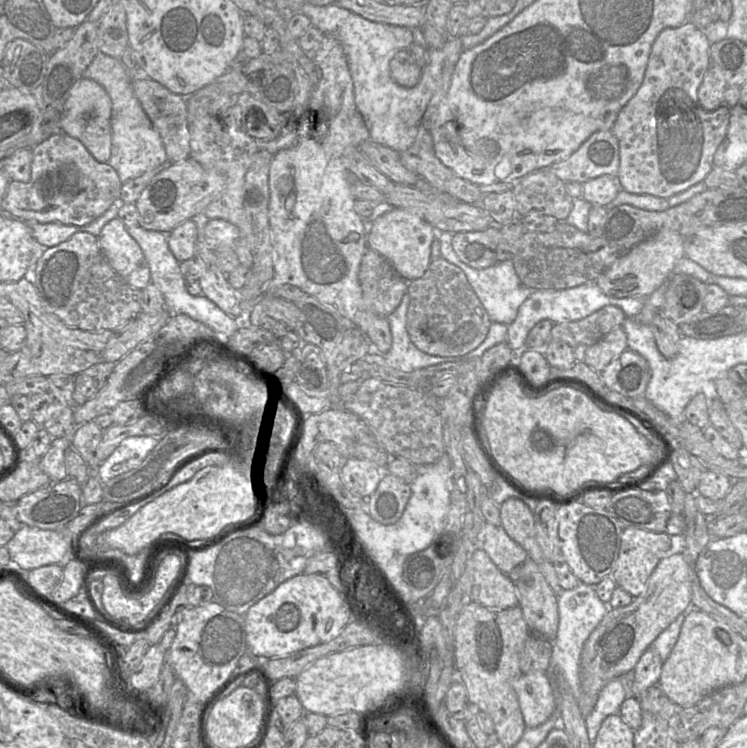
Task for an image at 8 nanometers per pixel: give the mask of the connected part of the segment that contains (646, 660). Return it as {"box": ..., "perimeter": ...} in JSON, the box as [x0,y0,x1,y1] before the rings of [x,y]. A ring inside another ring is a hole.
{"box":[632,646,663,701],"perimeter":[[[653,646],[649,647],[640,657],[633,669],[634,681],[632,694],[639,701],[639,696],[648,688],[658,684],[663,662]]]}

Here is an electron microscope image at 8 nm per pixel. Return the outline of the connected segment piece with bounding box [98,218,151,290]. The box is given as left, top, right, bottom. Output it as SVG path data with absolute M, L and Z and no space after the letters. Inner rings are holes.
M120 219L109 221L101 230L98 240L110 266L131 287L143 290L151 282L144 254Z

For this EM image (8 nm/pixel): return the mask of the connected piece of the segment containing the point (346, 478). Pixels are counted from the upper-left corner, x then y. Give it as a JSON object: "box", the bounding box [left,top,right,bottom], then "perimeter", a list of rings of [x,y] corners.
{"box":[341,458,387,498],"perimeter":[[[349,458],[342,468],[341,478],[353,493],[368,498],[386,473],[387,466],[381,468],[369,460]]]}

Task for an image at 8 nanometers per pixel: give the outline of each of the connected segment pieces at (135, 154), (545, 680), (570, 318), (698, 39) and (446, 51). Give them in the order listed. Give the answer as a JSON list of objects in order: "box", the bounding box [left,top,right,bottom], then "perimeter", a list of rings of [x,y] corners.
[{"box":[83,52,168,184],"perimeter":[[[98,52],[84,72],[83,78],[91,79],[100,84],[111,99],[112,144],[108,164],[116,170],[122,184],[138,178],[150,170],[162,168],[168,164],[162,138],[133,92],[133,79],[147,78],[142,71],[140,69],[129,71],[120,59]]]},{"box":[513,673,556,728],"perimeter":[[[523,673],[513,681],[526,728],[544,723],[556,709],[554,685],[548,673]]]},{"box":[507,282,646,350],"perimeter":[[[594,282],[561,290],[533,290],[531,295],[519,307],[515,320],[508,325],[507,343],[511,350],[518,349],[526,344],[530,330],[542,320],[550,320],[554,324],[579,321],[608,305],[622,309],[628,318],[635,318],[643,309],[646,298],[645,296],[609,297]]]},{"box":[611,22,731,198],"perimeter":[[[686,22],[682,26],[676,28],[666,28],[662,30],[654,41],[648,58],[643,81],[635,95],[621,109],[611,129],[611,132],[617,138],[619,144],[620,163],[616,177],[623,190],[633,194],[650,194],[656,197],[669,198],[670,196],[683,192],[691,186],[702,182],[714,167],[713,157],[719,145],[726,137],[731,107],[722,104],[713,111],[706,111],[701,107],[698,101],[698,88],[708,68],[712,65],[709,54],[710,45],[711,43],[708,41],[703,31],[691,22]]]},{"box":[299,1,464,153],"perimeter":[[[306,1],[299,11],[310,19],[311,26],[320,29],[325,35],[337,38],[341,43],[353,82],[355,104],[369,130],[369,139],[399,153],[408,149],[416,139],[422,117],[433,95],[441,90],[443,85],[449,88],[455,66],[464,51],[461,37],[448,37],[443,48],[427,53],[427,63],[422,69],[419,82],[411,88],[405,88],[391,77],[389,63],[398,51],[408,49],[413,43],[411,29],[370,21],[336,3],[317,6]]]}]

